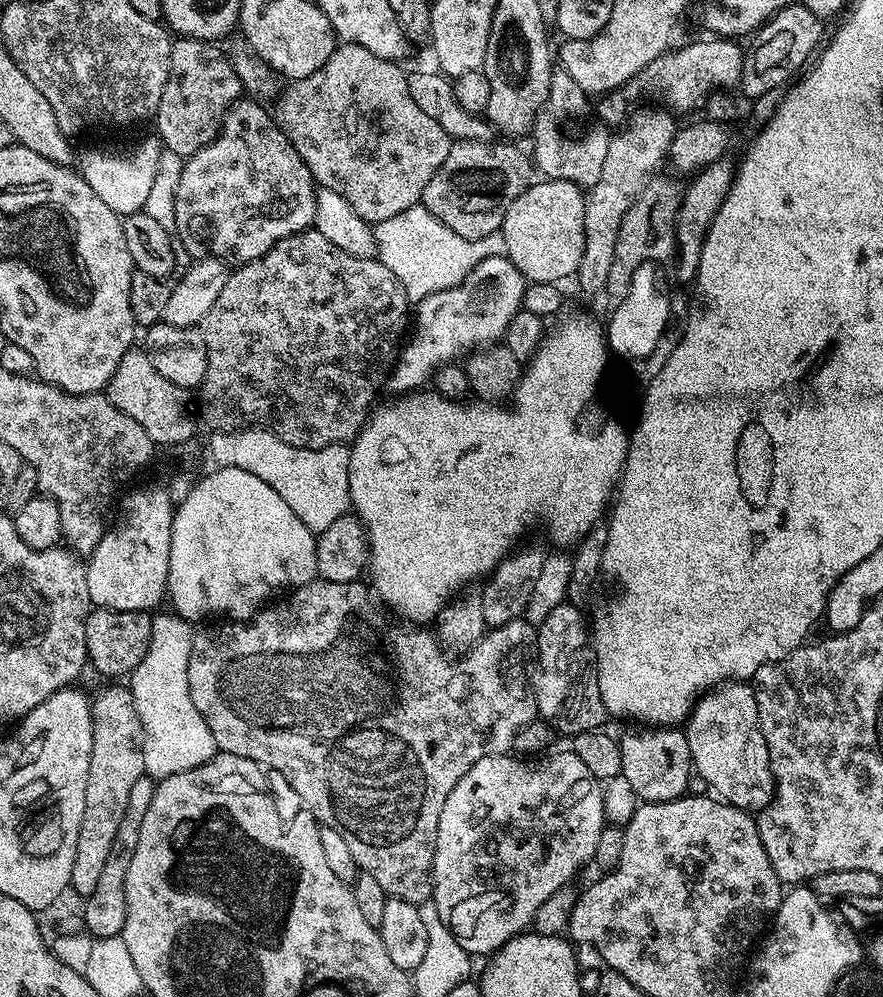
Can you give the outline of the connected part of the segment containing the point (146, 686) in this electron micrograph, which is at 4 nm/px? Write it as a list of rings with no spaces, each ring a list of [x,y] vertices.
[[[153,615],[150,650],[146,650],[146,658],[130,673],[134,706],[144,731],[144,770],[153,778],[197,768],[218,752],[210,726],[206,726],[198,706],[194,706],[194,698],[190,698],[188,667],[193,631],[193,625],[178,615]]]

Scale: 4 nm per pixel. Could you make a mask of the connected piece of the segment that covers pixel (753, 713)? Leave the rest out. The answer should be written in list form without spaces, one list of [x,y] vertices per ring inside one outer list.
[[[728,682],[704,693],[697,700],[691,716],[686,721],[686,735],[695,775],[699,779],[701,776],[723,803],[733,804],[749,814],[759,814],[763,812],[767,804],[772,803],[776,794],[776,780],[772,776],[770,754],[766,746],[766,738],[760,729],[758,702],[754,698],[751,683]]]

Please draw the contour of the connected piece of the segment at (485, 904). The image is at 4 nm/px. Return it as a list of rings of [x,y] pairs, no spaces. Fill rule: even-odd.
[[[570,750],[556,752],[553,756],[545,755],[543,758],[517,758],[512,754],[502,756],[483,756],[470,770],[466,772],[463,778],[450,790],[446,798],[446,806],[442,806],[442,814],[438,818],[438,834],[436,835],[436,845],[432,855],[432,894],[431,903],[436,905],[438,914],[442,922],[452,931],[458,946],[466,950],[473,957],[483,958],[491,957],[492,953],[502,947],[510,938],[519,936],[535,921],[538,910],[546,898],[550,898],[555,892],[565,891],[568,884],[576,876],[576,871],[592,860],[594,850],[598,846],[598,834],[606,826],[606,817],[604,815],[604,788],[601,781],[597,780],[590,770],[579,760]]]

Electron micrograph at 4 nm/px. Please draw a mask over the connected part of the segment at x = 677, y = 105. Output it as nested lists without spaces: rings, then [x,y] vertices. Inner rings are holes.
[[[732,38],[708,39],[712,40],[698,40],[678,52],[665,52],[636,75],[635,87],[644,92],[664,91],[663,103],[676,114],[692,112],[696,107],[699,109],[715,92],[735,89],[740,82],[745,49],[739,48],[736,45],[739,43]]]

